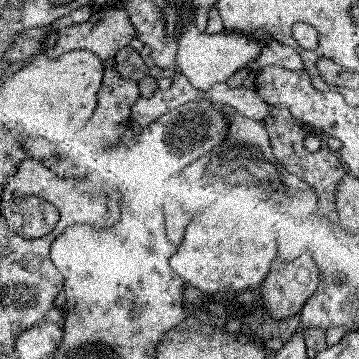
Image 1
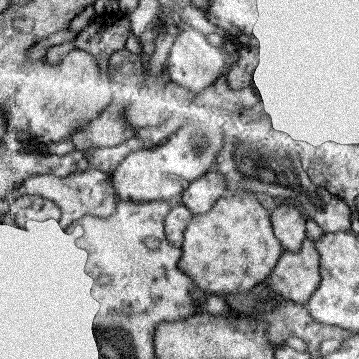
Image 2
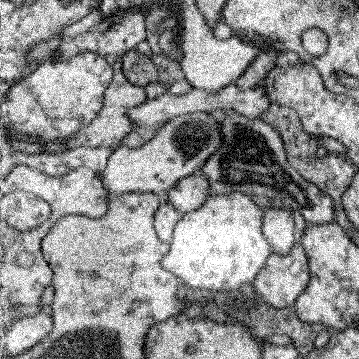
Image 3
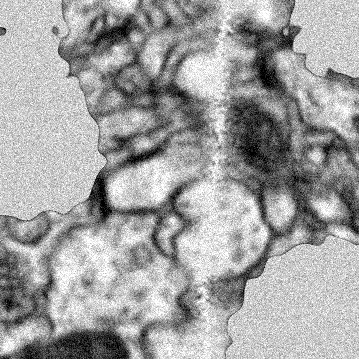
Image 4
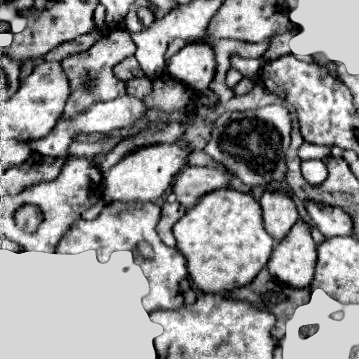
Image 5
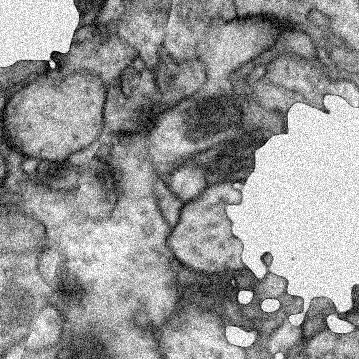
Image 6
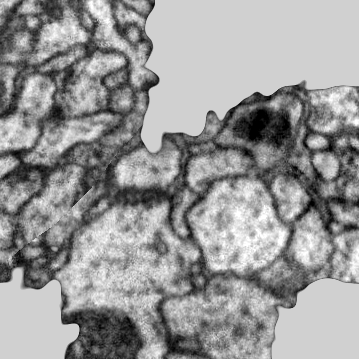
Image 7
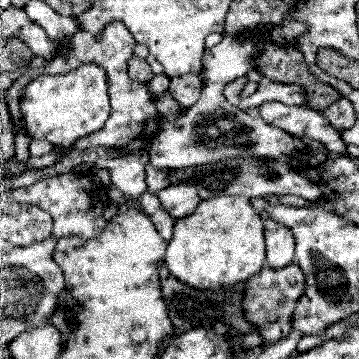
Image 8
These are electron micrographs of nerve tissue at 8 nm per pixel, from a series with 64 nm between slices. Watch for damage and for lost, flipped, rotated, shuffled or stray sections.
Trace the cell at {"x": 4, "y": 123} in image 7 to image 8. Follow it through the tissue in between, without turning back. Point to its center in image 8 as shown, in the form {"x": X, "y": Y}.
{"x": 60, "y": 109}

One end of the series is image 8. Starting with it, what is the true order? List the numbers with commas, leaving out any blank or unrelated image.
8, 6, 1, 3, 2, 4, 5, 7

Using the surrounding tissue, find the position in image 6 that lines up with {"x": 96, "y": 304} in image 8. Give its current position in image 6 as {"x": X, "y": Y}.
{"x": 101, "y": 288}

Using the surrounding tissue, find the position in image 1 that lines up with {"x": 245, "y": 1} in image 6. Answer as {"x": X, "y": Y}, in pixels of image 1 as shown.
{"x": 231, "y": 13}

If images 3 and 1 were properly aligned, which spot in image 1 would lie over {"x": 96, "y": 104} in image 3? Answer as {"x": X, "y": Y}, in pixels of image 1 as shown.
{"x": 87, "y": 101}

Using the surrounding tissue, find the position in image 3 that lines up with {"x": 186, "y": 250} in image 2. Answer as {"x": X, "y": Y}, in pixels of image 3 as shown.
{"x": 176, "y": 248}

